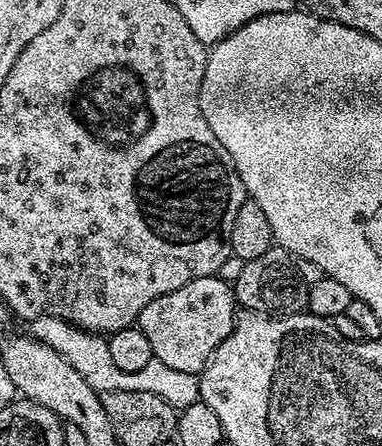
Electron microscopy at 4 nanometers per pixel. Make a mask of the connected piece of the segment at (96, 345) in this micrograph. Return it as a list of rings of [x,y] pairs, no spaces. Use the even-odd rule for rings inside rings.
[[[40,316],[28,321],[27,332],[33,339],[43,342],[43,346],[51,346],[55,354],[63,354],[63,358],[67,358],[67,362],[71,362],[76,372],[87,381],[87,386],[91,386],[99,394],[115,390],[146,392],[163,398],[163,402],[178,410],[191,406],[201,395],[201,381],[197,376],[183,374],[183,370],[175,370],[158,360],[147,362],[143,370],[130,372],[119,370],[119,366],[115,366],[114,360],[111,359],[109,341],[104,335],[87,332],[84,328],[76,328],[75,325],[69,324],[58,316]]]

